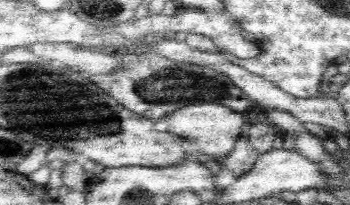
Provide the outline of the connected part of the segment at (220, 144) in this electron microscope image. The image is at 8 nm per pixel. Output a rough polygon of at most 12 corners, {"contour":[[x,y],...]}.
{"contour":[[219,104],[167,115],[168,132],[202,155],[224,158],[242,136],[242,114]]}

